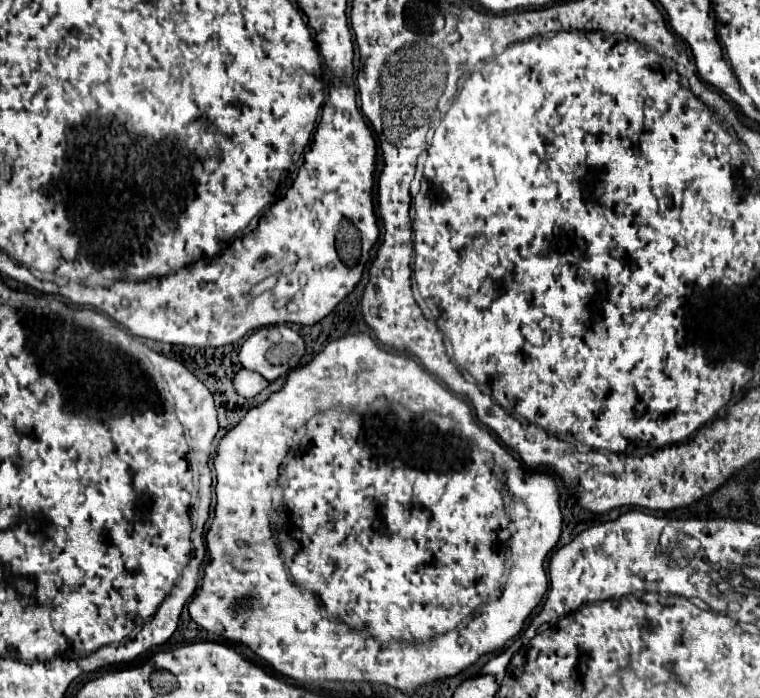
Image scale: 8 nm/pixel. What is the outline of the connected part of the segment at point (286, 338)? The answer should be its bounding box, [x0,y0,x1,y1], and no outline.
[238,324,304,382]

